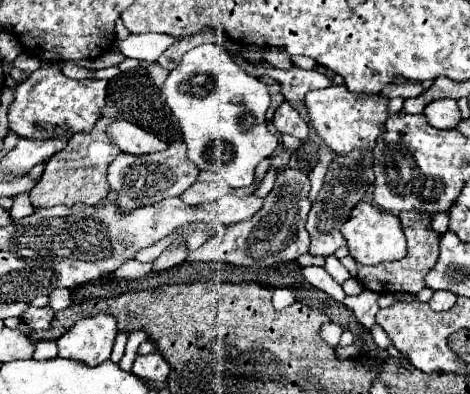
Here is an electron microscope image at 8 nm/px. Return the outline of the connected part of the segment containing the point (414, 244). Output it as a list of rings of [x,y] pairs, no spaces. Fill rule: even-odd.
[[[404,211],[400,213],[400,221],[404,225],[404,233],[408,237],[408,255],[400,261],[392,263],[380,263],[376,267],[358,265],[358,281],[376,293],[418,293],[424,287],[426,273],[436,265],[438,261],[438,237],[430,229],[430,221],[422,217],[418,211]]]

